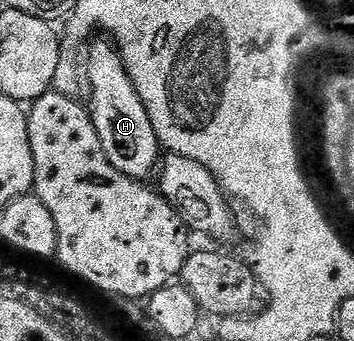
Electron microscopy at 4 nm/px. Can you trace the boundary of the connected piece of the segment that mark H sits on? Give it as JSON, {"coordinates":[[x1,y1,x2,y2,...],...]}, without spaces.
{"coordinates":[[99,41,88,51,85,81,91,84,91,122,93,127,97,127,97,135,109,163,113,163,117,171,134,177,137,181,146,182,147,176,151,172,152,176,160,164,161,146,153,131,149,111,145,111,145,103,141,103,137,91,131,85,131,78,123,67,123,57,114,44,106,45]]}

